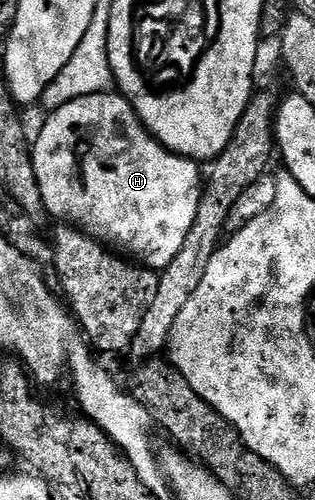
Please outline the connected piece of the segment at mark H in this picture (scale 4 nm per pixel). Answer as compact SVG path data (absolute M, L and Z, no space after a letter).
M115 91L89 95L81 99L73 99L65 103L59 109L50 114L51 117L43 125L43 130L39 133L39 138L33 141L33 148L30 150L31 162L35 168L35 178L41 191L43 208L48 214L60 217L60 222L66 223L98 241L104 247L110 247L128 258L134 259L138 264L156 271L162 271L173 263L177 251L181 251L181 246L185 243L185 235L189 235L189 227L193 227L193 219L197 219L197 203L201 192L200 166L188 157L177 155L173 151L165 148L160 141L149 132L142 123L139 116L135 114L135 108L128 103L127 98Z

